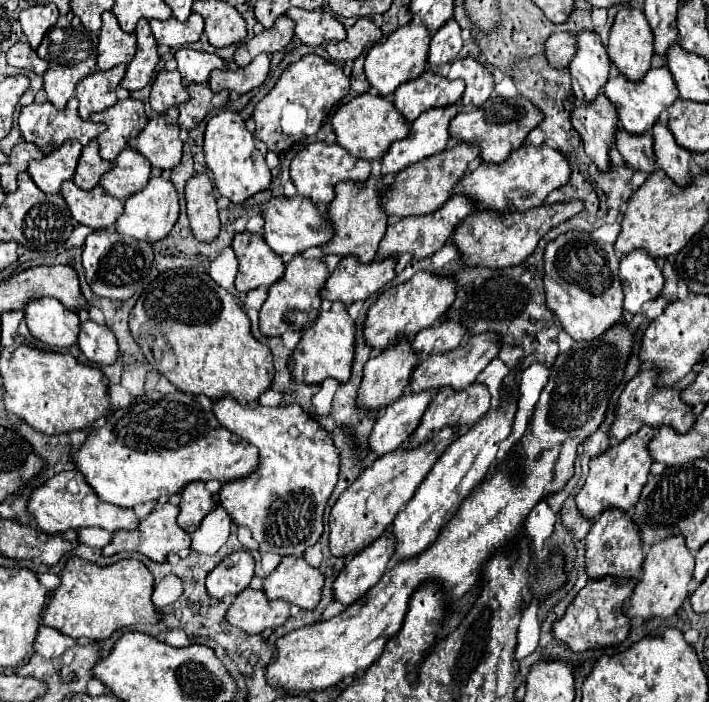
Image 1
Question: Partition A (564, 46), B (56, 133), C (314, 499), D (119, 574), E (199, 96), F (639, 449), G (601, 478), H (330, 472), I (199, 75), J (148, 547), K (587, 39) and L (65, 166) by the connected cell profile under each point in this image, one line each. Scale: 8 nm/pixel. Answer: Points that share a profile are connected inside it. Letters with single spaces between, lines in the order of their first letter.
A
B
C H
D
E
F G
I
J
K
L

